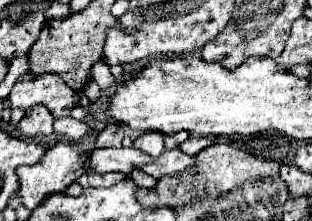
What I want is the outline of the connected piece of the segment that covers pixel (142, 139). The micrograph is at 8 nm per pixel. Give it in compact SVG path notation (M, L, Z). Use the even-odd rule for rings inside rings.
M142 133L136 141L134 147L150 157L158 157L162 151L166 151L164 147L164 135L162 133Z

